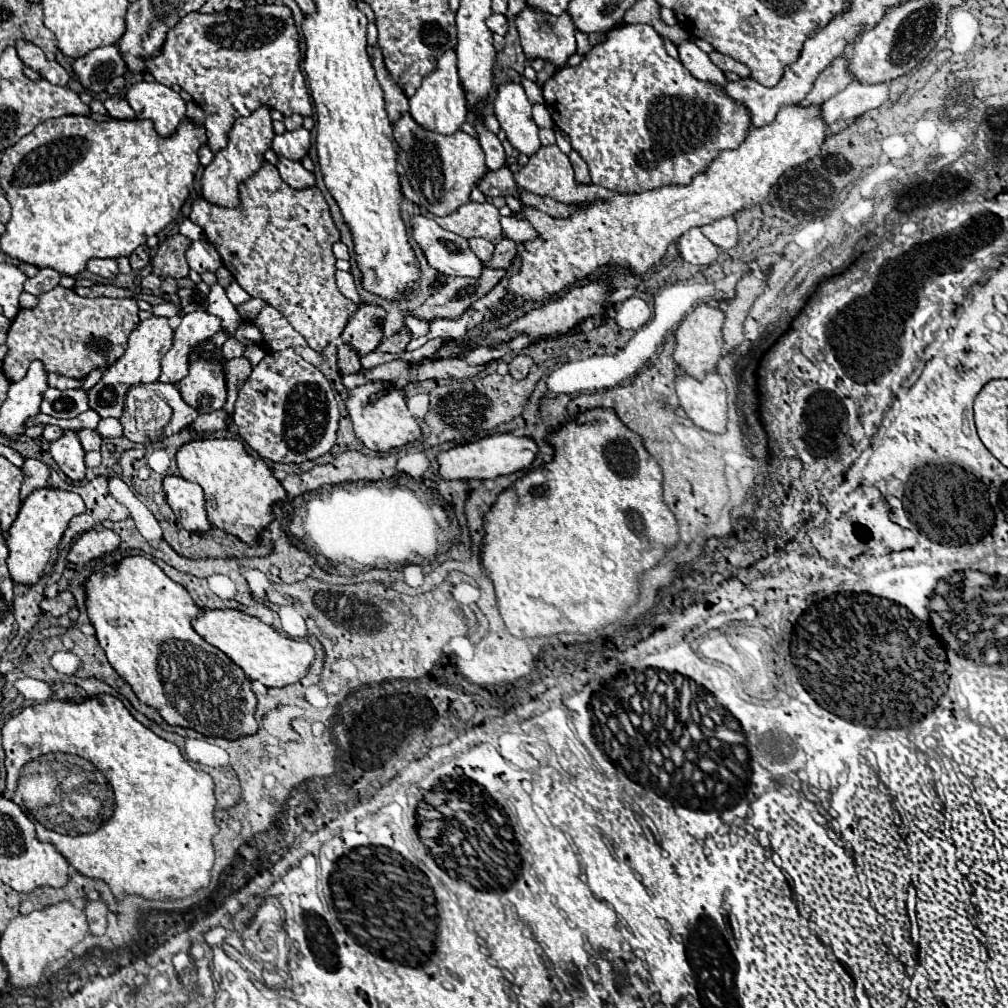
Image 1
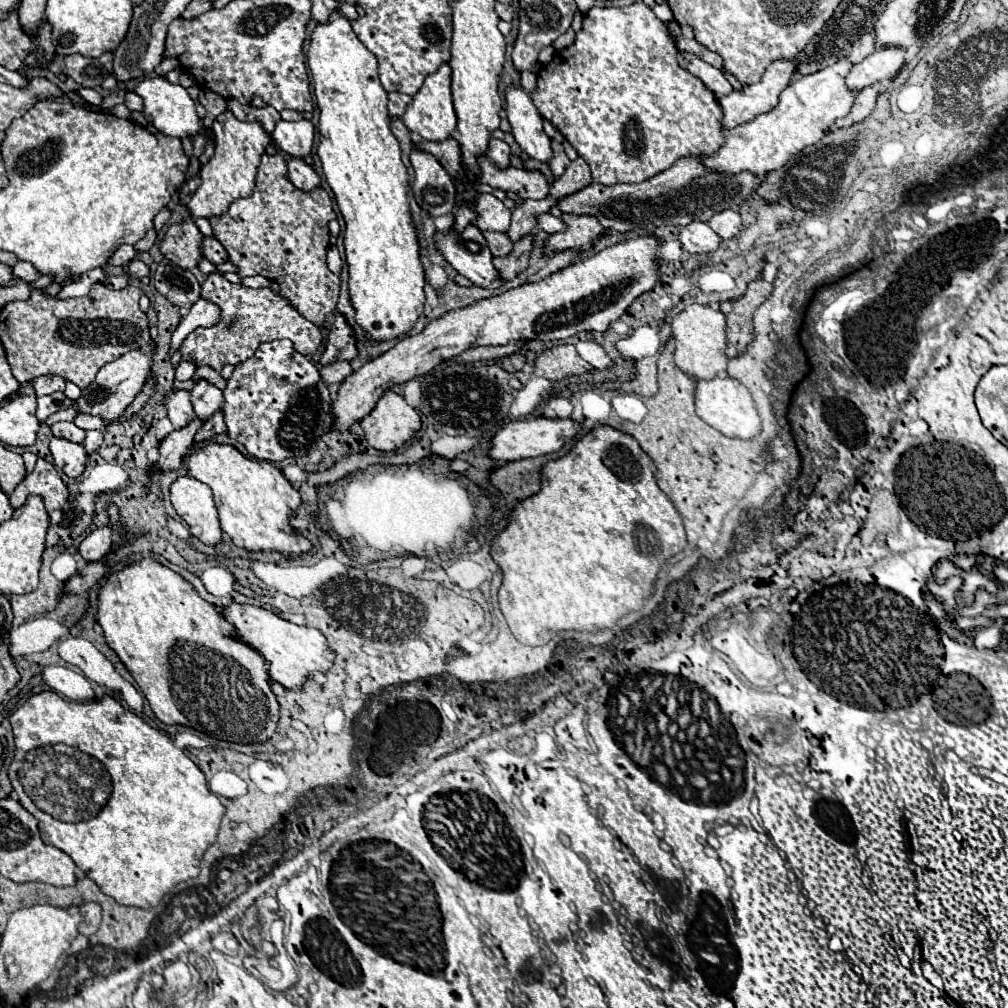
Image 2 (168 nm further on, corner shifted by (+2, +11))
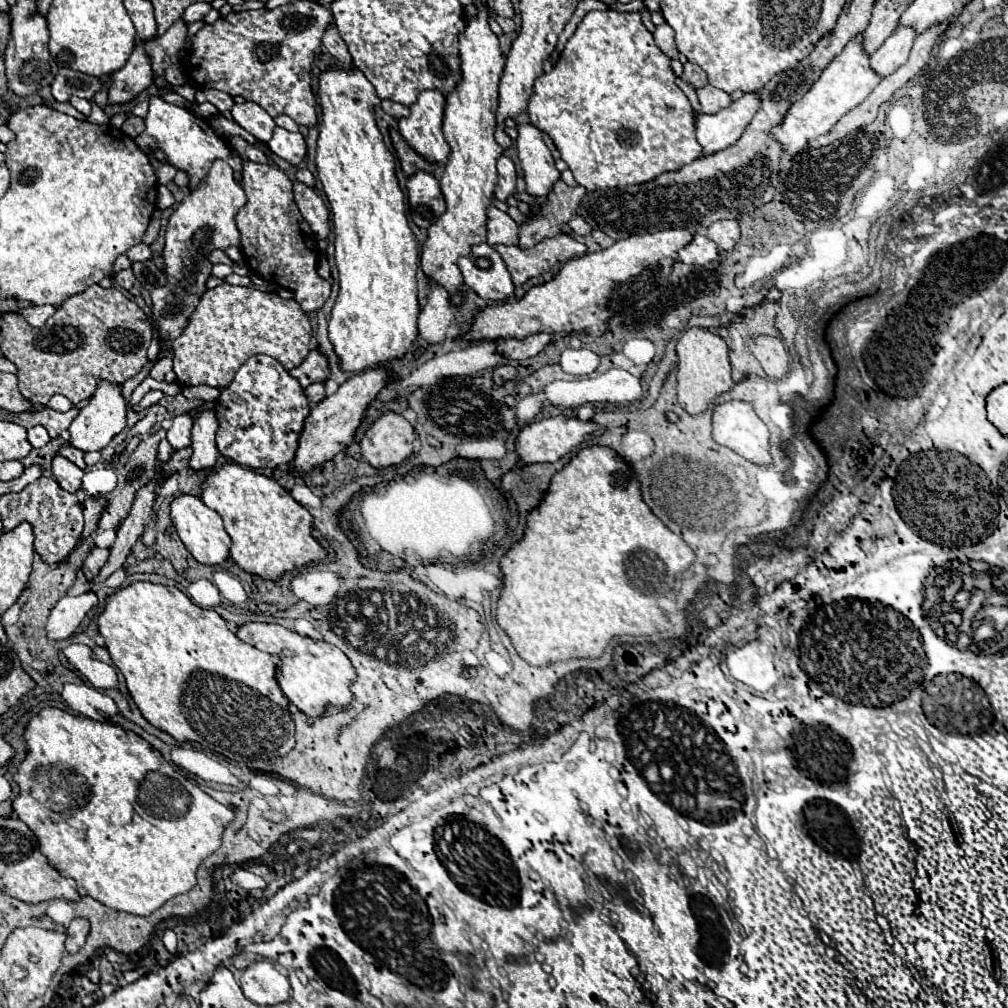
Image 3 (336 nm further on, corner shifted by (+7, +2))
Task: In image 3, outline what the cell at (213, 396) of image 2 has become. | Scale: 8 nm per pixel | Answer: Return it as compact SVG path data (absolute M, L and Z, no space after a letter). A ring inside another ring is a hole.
M201 409L193 417L193 457L191 457L191 467L197 469L207 469L213 467L219 451L215 445L215 433L219 429L217 417L213 409Z

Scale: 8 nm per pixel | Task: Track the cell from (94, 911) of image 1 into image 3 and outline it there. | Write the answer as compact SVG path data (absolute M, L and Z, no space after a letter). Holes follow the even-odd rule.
M73 919L67 927L67 941L65 941L65 949L69 953L77 953L83 945L85 945L85 939L91 931L91 925L87 919Z

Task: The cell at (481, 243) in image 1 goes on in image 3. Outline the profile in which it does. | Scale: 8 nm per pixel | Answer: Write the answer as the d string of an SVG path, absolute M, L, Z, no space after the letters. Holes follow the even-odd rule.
M559 233L551 239L541 241L539 245L531 249L519 249L517 245L495 245L495 251L501 255L501 259L507 265L507 271L511 273L513 285L521 287L527 279L543 275L557 263L565 263L573 259L575 255L585 255L587 247L573 239L571 235Z

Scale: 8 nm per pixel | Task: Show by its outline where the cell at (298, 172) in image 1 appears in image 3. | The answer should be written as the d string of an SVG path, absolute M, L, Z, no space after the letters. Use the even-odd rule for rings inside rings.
M299 181L293 183L293 195L301 215L317 233L317 237L327 239L331 229L329 229L329 209L325 207L323 199L313 191L313 187L307 187L305 183L299 183Z

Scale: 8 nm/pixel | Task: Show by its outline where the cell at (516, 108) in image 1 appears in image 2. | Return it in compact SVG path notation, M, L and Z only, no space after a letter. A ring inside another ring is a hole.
M508 88L506 92L506 112L512 124L512 134L518 146L534 160L550 162L552 146L550 138L542 128L542 116L534 108L530 96L520 88Z

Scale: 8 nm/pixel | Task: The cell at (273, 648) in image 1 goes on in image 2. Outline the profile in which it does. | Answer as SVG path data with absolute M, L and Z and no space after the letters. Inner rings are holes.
M234 602L228 608L222 608L222 614L230 624L236 626L238 638L266 658L266 662L270 664L270 678L288 690L300 690L314 672L328 672L334 664L334 652L330 650L326 636L318 628L292 624L266 608L250 604Z

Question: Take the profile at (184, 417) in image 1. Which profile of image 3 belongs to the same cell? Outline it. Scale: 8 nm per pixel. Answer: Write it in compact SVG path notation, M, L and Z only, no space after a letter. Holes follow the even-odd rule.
M181 413L173 417L173 423L167 431L167 441L171 443L173 449L183 449L191 445L191 425L193 425L193 419L189 413Z

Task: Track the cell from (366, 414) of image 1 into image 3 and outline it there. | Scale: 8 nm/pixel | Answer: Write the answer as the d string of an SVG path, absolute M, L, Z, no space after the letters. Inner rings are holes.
M385 411L365 431L361 441L361 453L373 467L397 465L413 453L415 431L409 421L393 411Z

